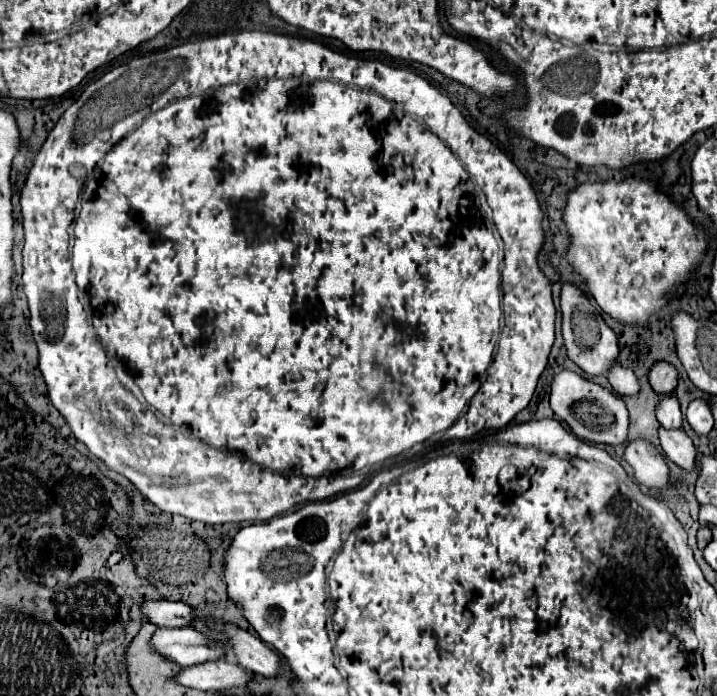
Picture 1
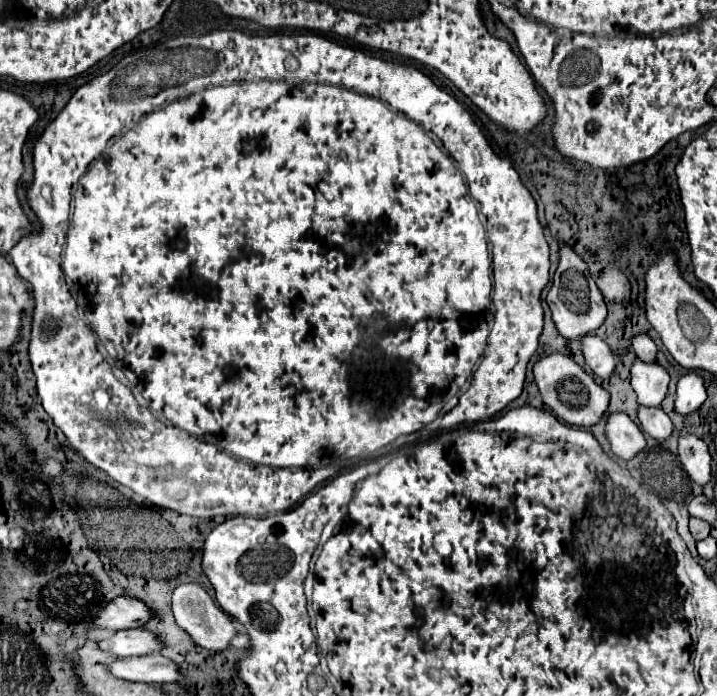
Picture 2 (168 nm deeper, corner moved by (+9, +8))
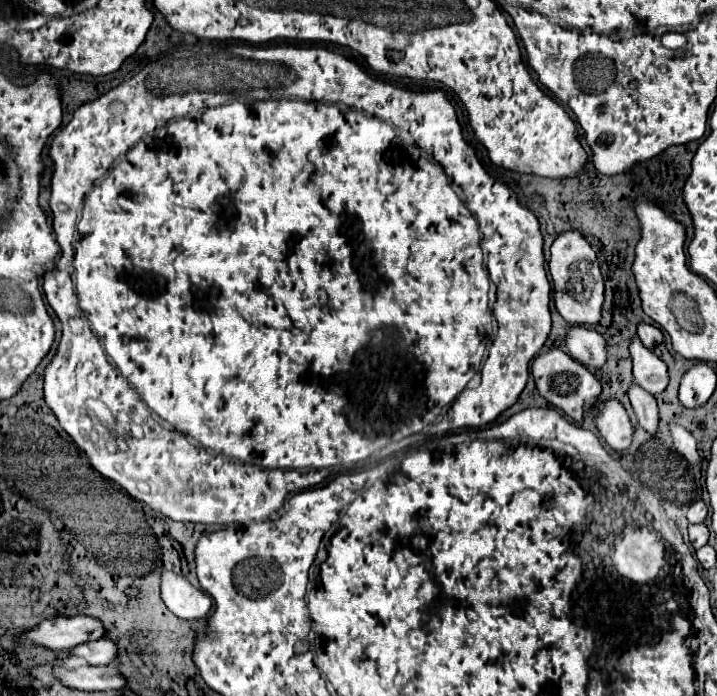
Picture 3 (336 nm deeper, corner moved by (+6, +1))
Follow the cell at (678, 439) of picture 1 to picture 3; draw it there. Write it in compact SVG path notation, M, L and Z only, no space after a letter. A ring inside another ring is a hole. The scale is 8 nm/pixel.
M632 384L630 402L632 402L634 414L638 416L638 424L654 436L658 432L658 422L660 422L656 398L650 396L648 392L642 392L642 388L638 388L636 384Z

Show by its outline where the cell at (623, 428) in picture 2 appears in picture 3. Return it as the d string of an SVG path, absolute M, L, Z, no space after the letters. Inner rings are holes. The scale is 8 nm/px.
M608 400L600 406L596 414L596 426L604 442L616 450L628 450L634 438L634 428L630 424L630 418L624 410L624 406L618 400Z

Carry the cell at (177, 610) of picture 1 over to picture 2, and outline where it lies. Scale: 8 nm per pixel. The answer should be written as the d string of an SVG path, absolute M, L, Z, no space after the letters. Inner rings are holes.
M115 597L105 603L103 609L93 619L95 629L133 629L141 627L145 621L153 617L153 611L131 597Z

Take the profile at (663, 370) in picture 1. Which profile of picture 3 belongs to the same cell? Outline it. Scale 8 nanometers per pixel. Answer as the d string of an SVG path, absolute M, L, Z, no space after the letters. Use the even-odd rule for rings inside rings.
M640 324L638 326L638 338L642 340L642 344L648 350L654 350L654 346L662 344L662 332L656 326L648 326L648 324Z

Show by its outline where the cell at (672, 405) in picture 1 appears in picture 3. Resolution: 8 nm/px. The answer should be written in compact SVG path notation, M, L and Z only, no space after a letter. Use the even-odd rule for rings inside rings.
M638 336L630 344L630 354L634 362L634 380L636 384L652 396L658 396L668 386L668 368L666 364L648 348L642 346Z

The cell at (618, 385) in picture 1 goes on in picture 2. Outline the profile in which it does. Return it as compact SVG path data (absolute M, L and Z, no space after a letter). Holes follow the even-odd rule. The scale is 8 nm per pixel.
M597 335L583 337L581 353L583 353L583 359L585 359L587 367L601 379L607 379L617 365L617 355L611 353L609 345Z

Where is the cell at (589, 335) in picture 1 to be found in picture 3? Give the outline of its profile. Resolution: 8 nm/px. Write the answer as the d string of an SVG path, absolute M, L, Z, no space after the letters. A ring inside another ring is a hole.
M562 232L550 248L550 274L554 282L554 304L568 324L596 326L602 318L604 280L594 250L580 232Z

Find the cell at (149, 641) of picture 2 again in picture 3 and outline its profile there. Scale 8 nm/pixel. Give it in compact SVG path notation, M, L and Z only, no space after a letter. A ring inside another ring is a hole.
M104 638L104 640L94 640L94 642L80 644L80 646L72 648L70 654L84 658L88 664L100 666L100 664L114 664L118 654L120 654L120 648L114 640Z

